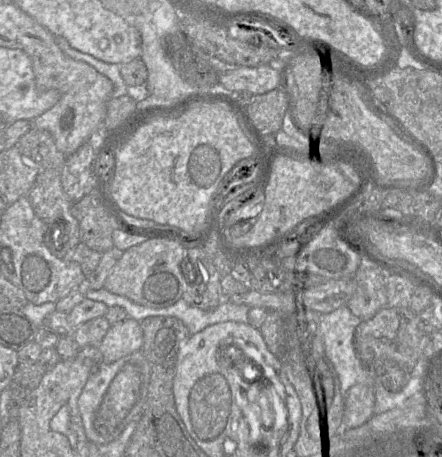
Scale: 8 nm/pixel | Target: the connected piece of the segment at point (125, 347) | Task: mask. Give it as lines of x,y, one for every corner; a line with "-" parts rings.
128,317
110,326
98,348
104,363
112,363
140,351
142,343
143,335
140,322

